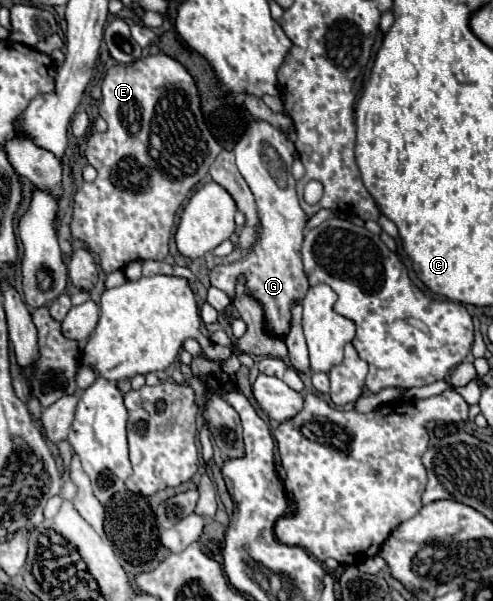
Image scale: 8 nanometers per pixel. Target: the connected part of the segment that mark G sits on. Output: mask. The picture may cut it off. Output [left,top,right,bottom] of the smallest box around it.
[211,120,309,336]

